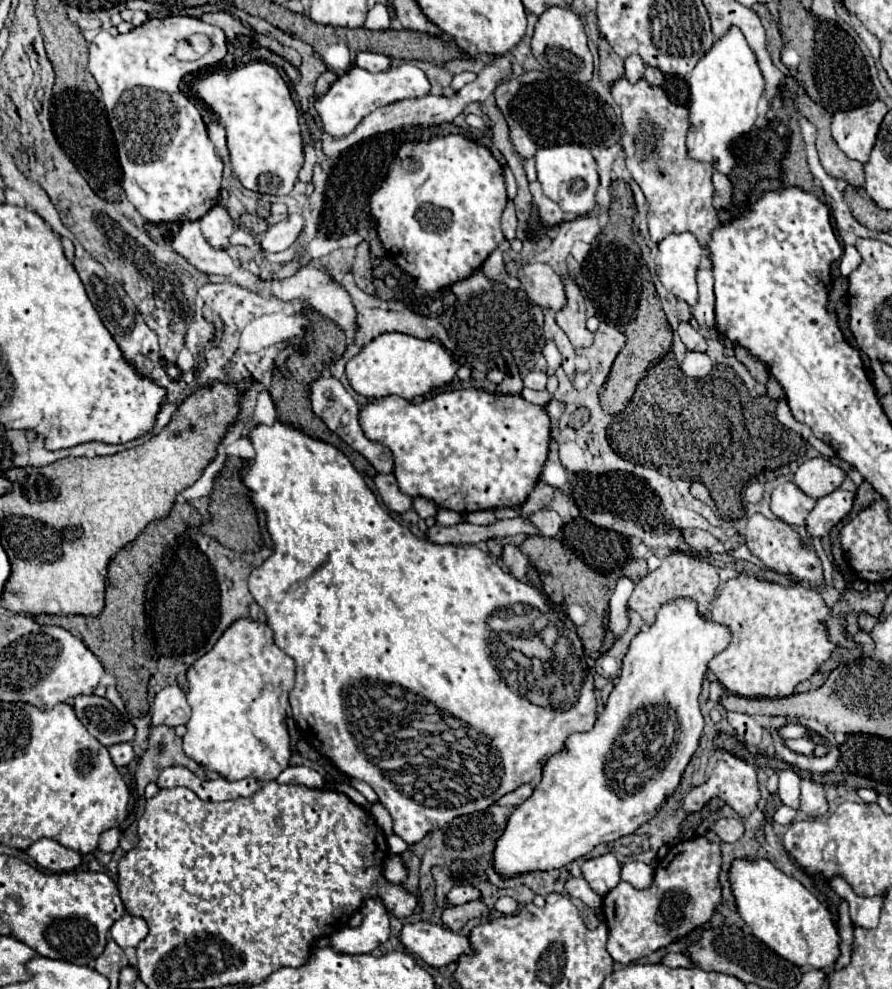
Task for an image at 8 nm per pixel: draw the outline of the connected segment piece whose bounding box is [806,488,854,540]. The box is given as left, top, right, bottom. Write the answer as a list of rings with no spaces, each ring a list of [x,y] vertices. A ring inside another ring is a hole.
[[[842,488],[830,492],[828,496],[818,498],[816,506],[806,516],[806,532],[810,540],[826,536],[830,528],[836,526],[852,510],[852,502],[854,502],[854,492],[846,492]]]

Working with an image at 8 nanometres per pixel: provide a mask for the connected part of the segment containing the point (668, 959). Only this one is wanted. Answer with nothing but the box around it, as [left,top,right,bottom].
[662,952,694,968]

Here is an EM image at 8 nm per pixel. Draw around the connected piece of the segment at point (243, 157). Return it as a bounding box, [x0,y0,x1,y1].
[196,62,304,196]

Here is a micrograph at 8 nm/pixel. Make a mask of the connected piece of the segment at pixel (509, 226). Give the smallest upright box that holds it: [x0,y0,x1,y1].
[502,200,516,242]

